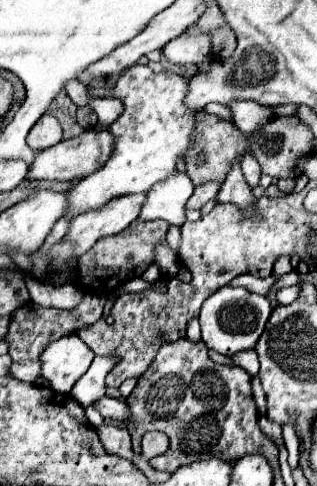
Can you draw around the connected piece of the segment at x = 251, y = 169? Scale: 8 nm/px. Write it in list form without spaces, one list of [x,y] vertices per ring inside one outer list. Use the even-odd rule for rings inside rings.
[[[248,152],[245,154],[241,161],[241,169],[245,175],[248,185],[251,188],[259,185],[262,172],[252,153]]]

